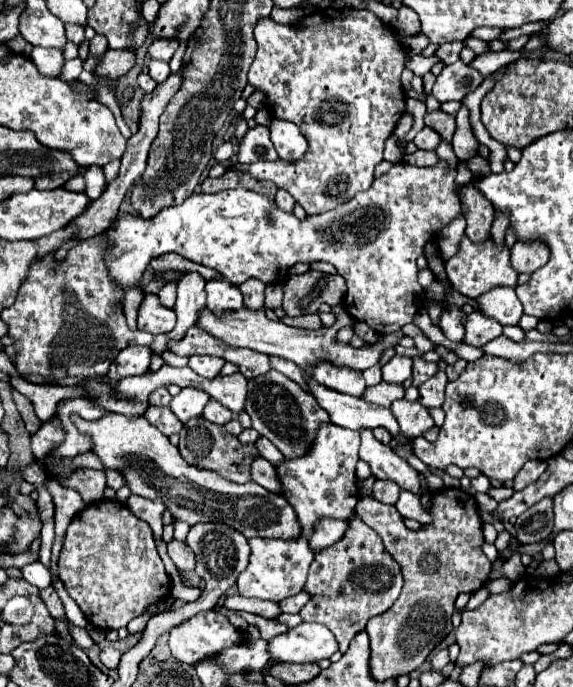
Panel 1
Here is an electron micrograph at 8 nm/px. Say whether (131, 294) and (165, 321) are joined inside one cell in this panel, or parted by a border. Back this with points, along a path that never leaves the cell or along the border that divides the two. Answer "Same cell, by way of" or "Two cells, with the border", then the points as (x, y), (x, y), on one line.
Two cells, with the border (139, 329), (137, 326), (137, 318), (141, 302), (143, 302), (146, 294)

